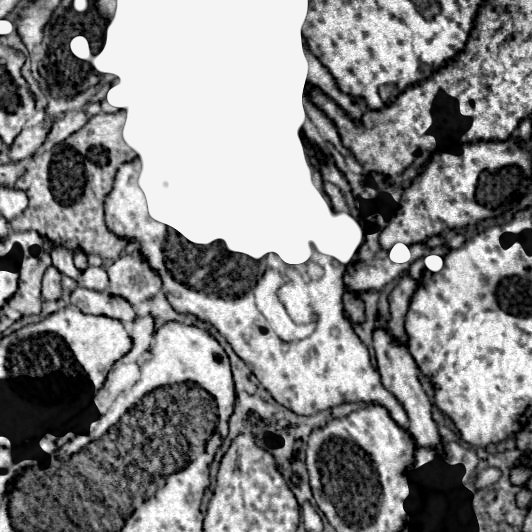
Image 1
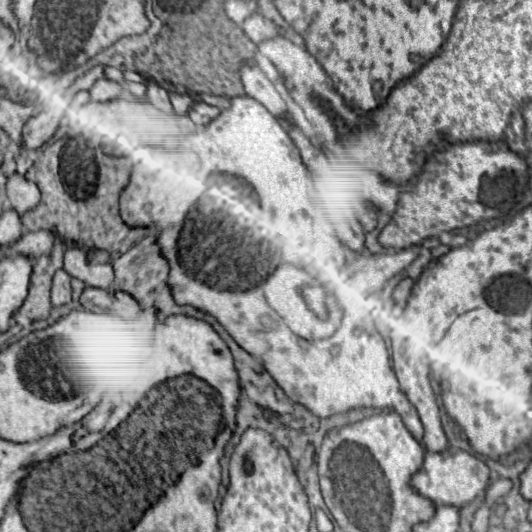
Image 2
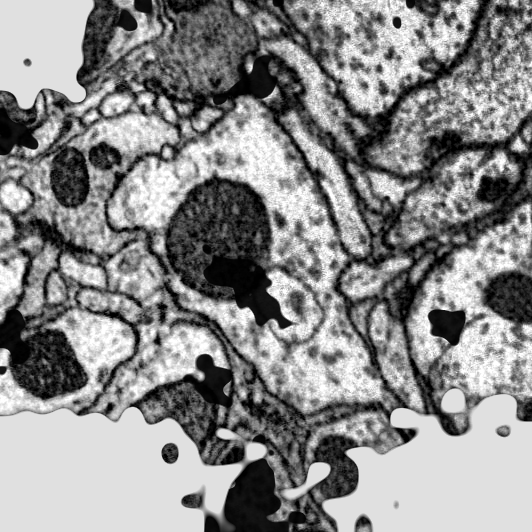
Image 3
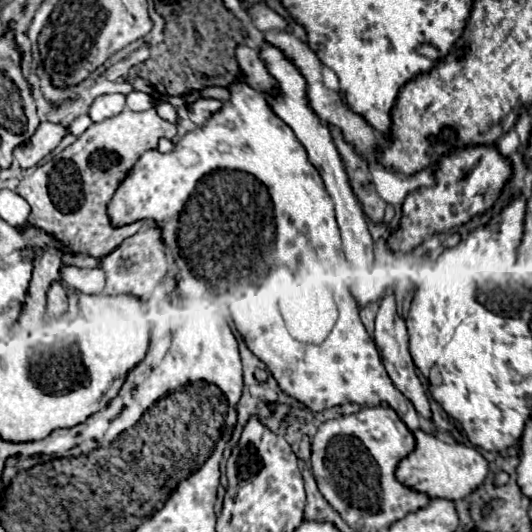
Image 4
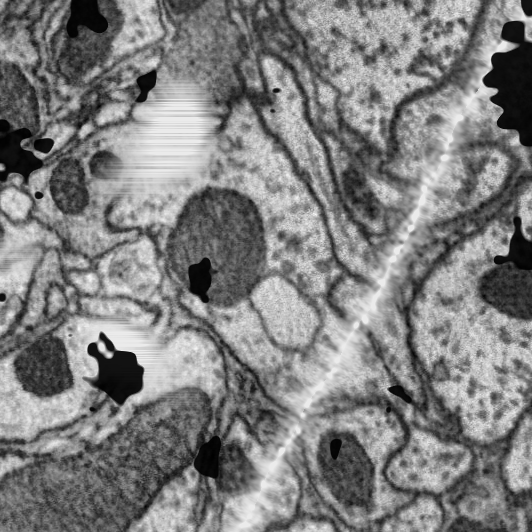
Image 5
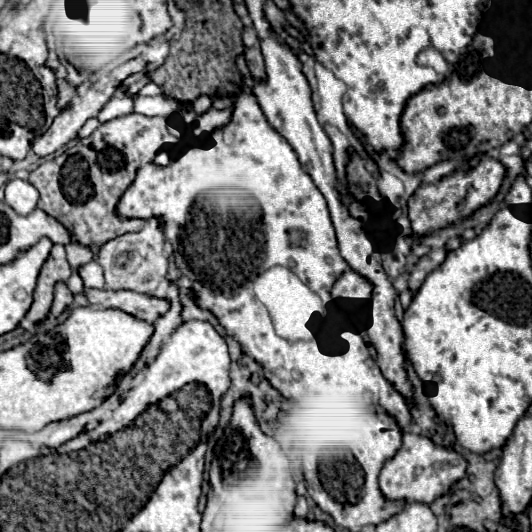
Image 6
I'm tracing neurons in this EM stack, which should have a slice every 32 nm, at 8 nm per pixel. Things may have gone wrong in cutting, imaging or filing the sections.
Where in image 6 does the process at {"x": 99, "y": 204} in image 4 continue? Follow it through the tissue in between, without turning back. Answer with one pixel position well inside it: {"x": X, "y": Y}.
{"x": 81, "y": 189}

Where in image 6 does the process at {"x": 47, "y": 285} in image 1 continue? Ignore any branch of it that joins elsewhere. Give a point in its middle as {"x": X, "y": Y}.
{"x": 63, "y": 298}

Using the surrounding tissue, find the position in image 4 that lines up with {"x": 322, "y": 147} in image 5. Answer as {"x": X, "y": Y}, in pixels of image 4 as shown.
{"x": 329, "y": 135}

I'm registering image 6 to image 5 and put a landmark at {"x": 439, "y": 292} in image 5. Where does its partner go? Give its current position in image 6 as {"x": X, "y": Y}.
{"x": 435, "y": 299}

